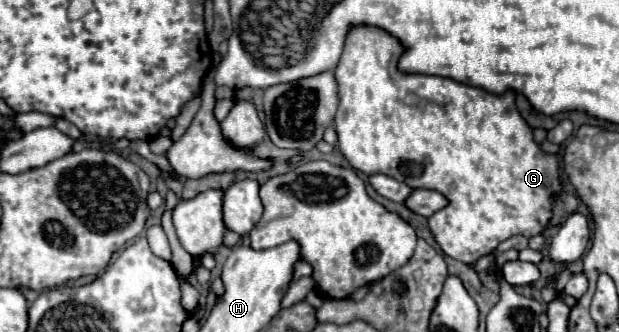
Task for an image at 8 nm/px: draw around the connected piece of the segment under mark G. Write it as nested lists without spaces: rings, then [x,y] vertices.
[[[352,27],[348,37],[346,37],[346,47],[344,53],[340,57],[340,63],[334,71],[336,81],[338,81],[338,95],[340,95],[340,105],[334,117],[334,129],[338,133],[338,147],[342,151],[342,155],[348,159],[348,163],[358,169],[364,171],[366,175],[372,173],[384,173],[394,177],[396,181],[408,183],[408,187],[412,189],[434,189],[438,193],[442,193],[448,199],[448,205],[440,211],[436,211],[436,215],[428,217],[428,227],[432,237],[436,239],[436,243],[440,245],[440,249],[462,263],[474,263],[478,257],[492,253],[496,249],[496,245],[500,241],[506,241],[514,235],[524,235],[524,237],[532,237],[538,235],[546,229],[546,225],[552,219],[552,207],[554,207],[554,195],[562,191],[562,183],[558,177],[558,157],[556,155],[548,155],[540,149],[540,145],[534,141],[532,137],[532,129],[526,125],[526,121],[520,117],[516,105],[514,105],[514,93],[508,91],[504,95],[492,95],[480,87],[470,87],[464,83],[456,83],[454,79],[446,79],[446,77],[432,77],[432,75],[406,75],[400,73],[396,67],[392,67],[392,55],[400,55],[402,53],[402,45],[398,43],[398,39],[394,39],[392,35],[388,35],[386,31],[378,29],[378,27]]]

